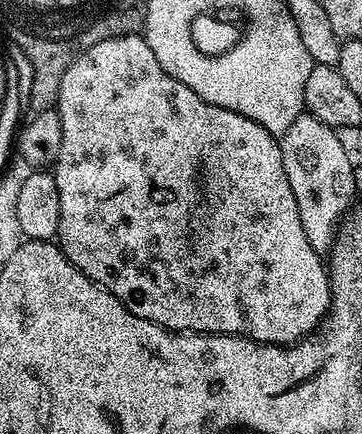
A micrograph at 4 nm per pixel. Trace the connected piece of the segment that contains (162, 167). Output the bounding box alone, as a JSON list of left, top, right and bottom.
[54,36,332,345]

